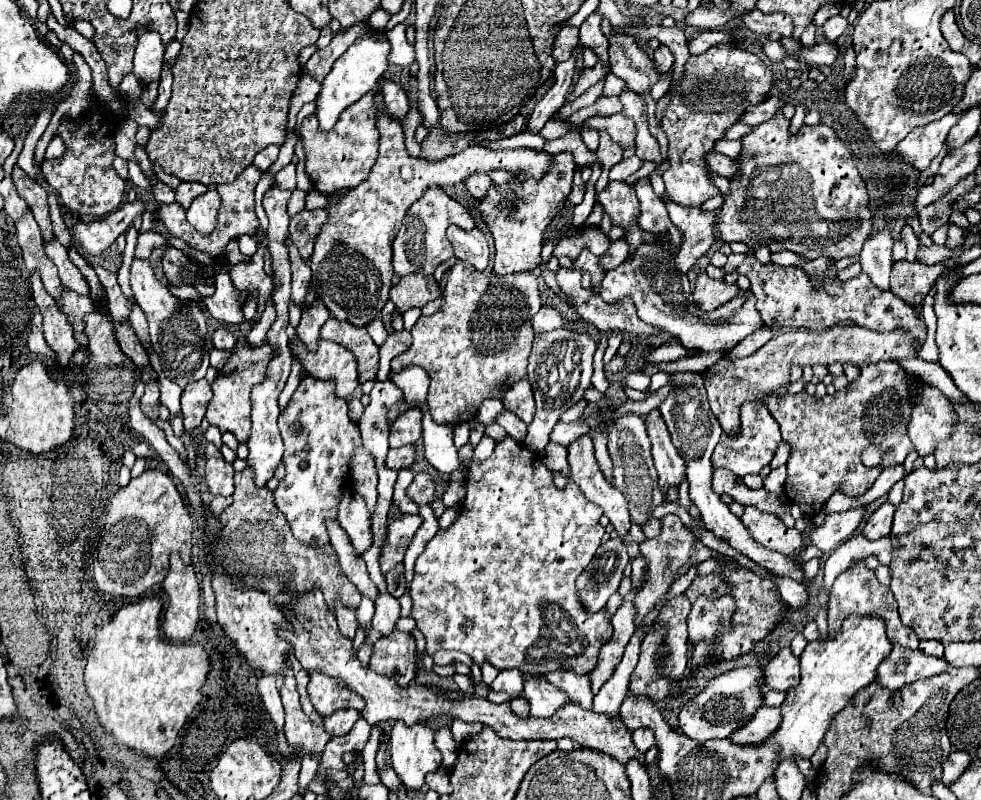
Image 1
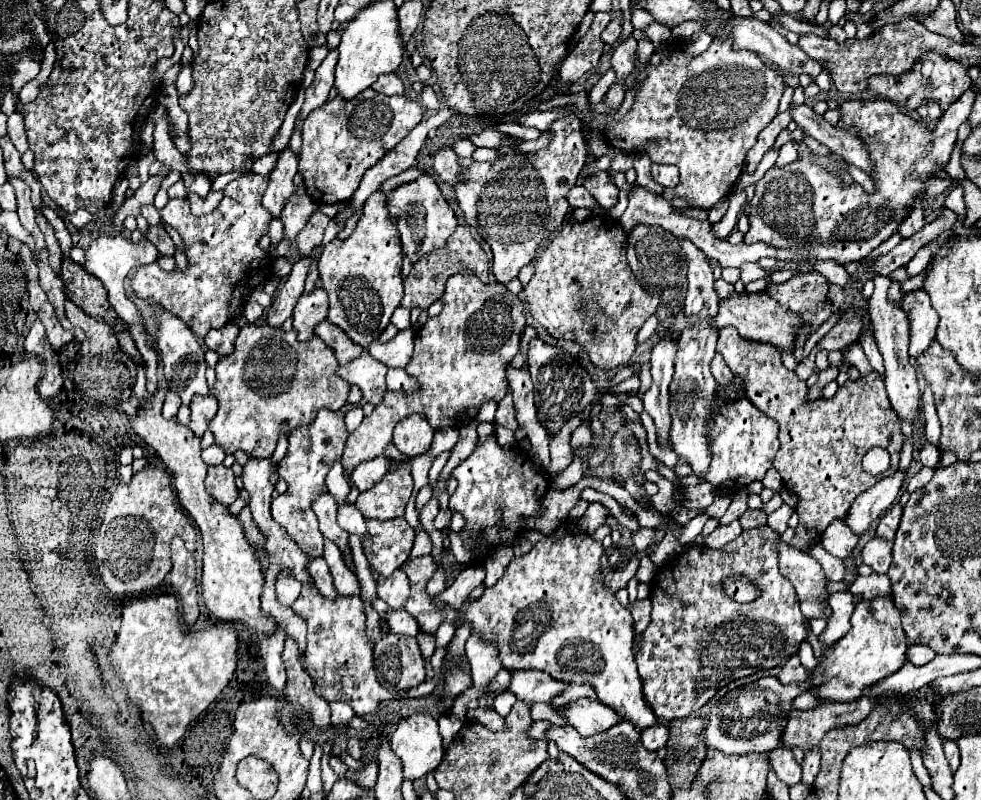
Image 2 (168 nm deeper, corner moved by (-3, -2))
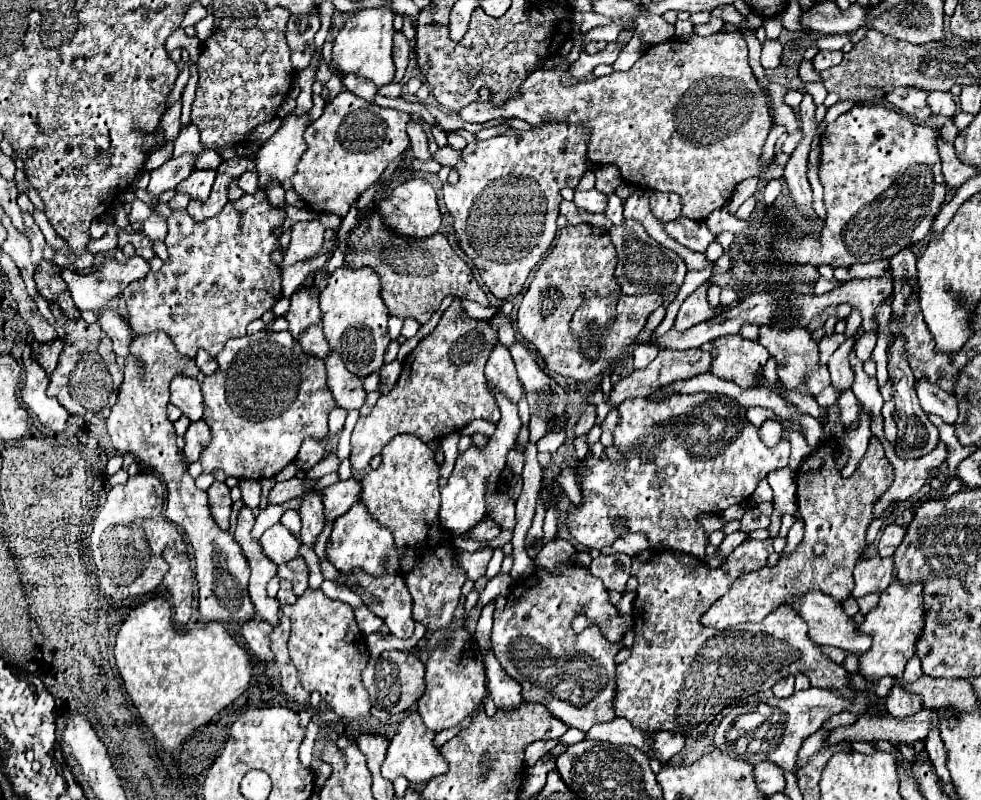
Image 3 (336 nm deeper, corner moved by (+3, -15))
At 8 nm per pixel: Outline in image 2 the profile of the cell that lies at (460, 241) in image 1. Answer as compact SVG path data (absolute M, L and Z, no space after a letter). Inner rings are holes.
M460 225L452 237L448 239L446 247L442 247L440 251L434 251L432 255L420 259L420 263L414 263L412 265L412 271L410 275L404 279L404 297L400 301L400 307L406 307L406 309L414 309L414 307L420 307L420 309L428 309L442 293L444 293L444 283L450 275L462 271L462 269L470 269L474 271L474 275L482 281L482 283L488 283L488 257L484 253L484 249L480 247L480 243L476 239L472 239L470 231Z

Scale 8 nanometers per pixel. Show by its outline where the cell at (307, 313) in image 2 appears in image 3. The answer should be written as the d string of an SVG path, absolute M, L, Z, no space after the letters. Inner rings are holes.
M314 284L302 286L290 296L290 310L286 320L290 324L290 334L298 340L300 332L304 332L310 324L318 324L322 318L320 302L318 302L318 288Z

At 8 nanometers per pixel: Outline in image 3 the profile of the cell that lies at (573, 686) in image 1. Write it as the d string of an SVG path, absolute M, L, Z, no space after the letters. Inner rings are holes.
M492 652L484 656L484 666L486 666L486 688L490 696L494 698L498 708L512 708L514 704L522 704L522 694L518 688L518 682L506 676L502 672L502 666L494 658Z

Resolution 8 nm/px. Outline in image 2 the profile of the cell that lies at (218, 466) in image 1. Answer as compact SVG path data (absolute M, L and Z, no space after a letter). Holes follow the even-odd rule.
M210 465L206 475L206 491L224 507L230 507L238 499L238 487L234 483L234 471L224 465ZM234 489L234 491L230 491Z

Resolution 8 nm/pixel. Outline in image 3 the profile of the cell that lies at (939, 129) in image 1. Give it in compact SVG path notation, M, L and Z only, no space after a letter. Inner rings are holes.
M906 86L906 88L894 88L894 90L886 92L884 100L890 102L892 106L896 106L902 114L914 118L916 122L924 122L932 114L926 98L928 98L928 92Z

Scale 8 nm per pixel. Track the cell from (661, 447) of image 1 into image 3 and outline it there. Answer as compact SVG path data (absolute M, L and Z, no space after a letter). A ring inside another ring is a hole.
M704 282L702 286L698 286L680 306L680 312L678 312L678 318L674 322L674 328L678 330L688 330L692 326L696 326L698 322L706 322L710 320L712 316L720 314L722 312L722 306L718 306L716 310L710 308L708 300L706 300L706 292L710 288L710 282Z

